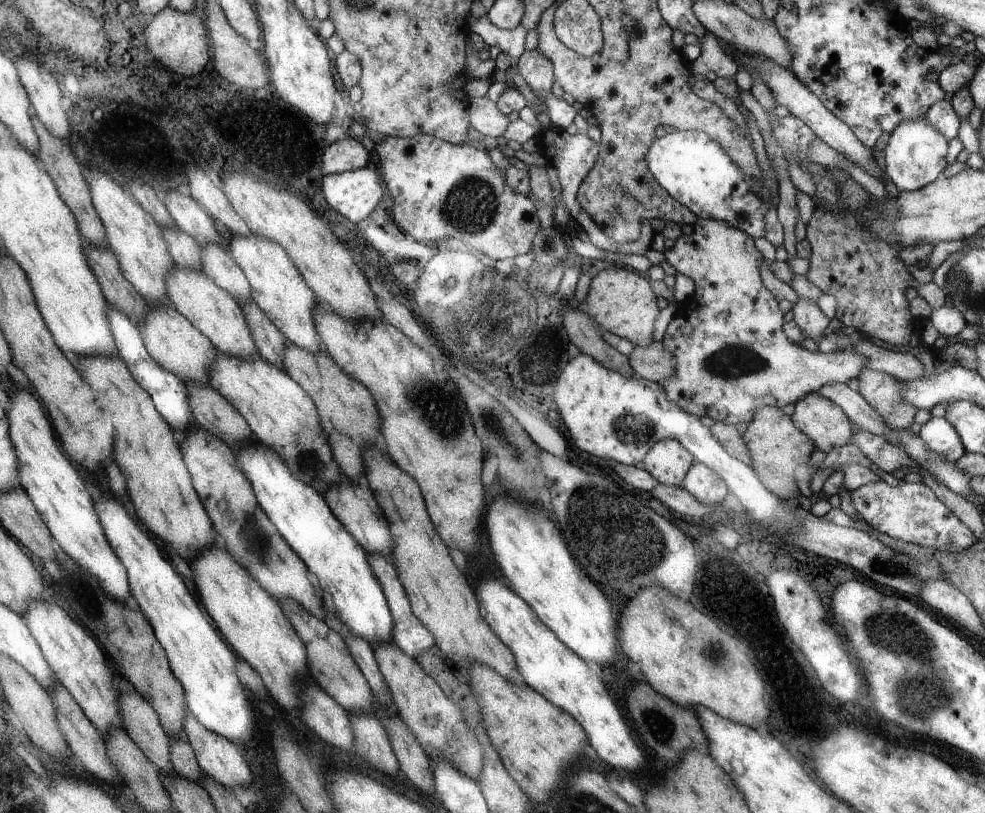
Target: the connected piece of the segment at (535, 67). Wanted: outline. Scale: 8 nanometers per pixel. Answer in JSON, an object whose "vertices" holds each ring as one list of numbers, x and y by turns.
{"vertices":[[525,50,518,60,518,72,541,103,552,94,555,82,552,62,535,50]]}

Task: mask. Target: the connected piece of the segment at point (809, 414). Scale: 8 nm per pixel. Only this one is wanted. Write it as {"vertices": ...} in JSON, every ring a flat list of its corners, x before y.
{"vertices":[[818,391,805,394,796,401,791,418,826,454,833,448,847,444,852,434,851,420,848,420,842,407,824,398]]}

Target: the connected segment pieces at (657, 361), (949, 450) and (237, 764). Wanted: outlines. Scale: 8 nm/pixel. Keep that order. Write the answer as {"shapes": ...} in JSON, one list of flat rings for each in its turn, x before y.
{"shapes":[[[654,341,647,347,635,346,628,358,636,375,659,383,669,379,677,365,674,355,662,341]],[[932,417,921,426,919,435,929,451,943,459,956,463,967,452,958,431,946,417]],[[188,712,185,722,187,741,196,756,198,765,202,768,202,771,210,778,214,778,216,782,224,784,226,788,230,788,231,791,235,787,245,788,248,784,253,782,253,773,250,767,244,760,244,749,238,748,237,745,232,744,230,740,226,740,224,736,220,734,214,734,210,730,206,730,196,718,192,715,192,712]]]}

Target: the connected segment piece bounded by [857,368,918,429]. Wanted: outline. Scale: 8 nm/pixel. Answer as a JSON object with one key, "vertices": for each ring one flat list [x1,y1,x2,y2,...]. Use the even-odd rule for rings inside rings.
{"vertices":[[862,369,857,376,860,381,858,392,882,415,882,418,891,426,897,429,911,427,915,422,915,414,918,408,905,401,902,392,901,379,897,379,890,373,883,373,874,369]]}

